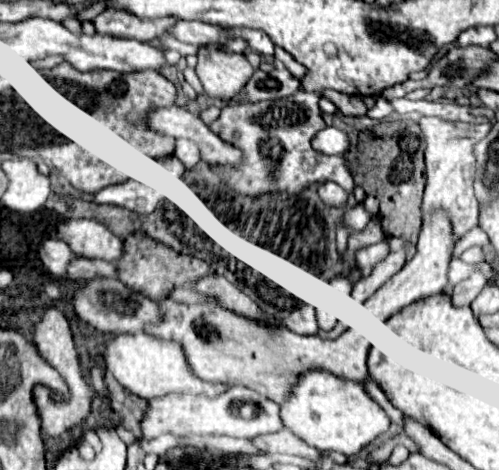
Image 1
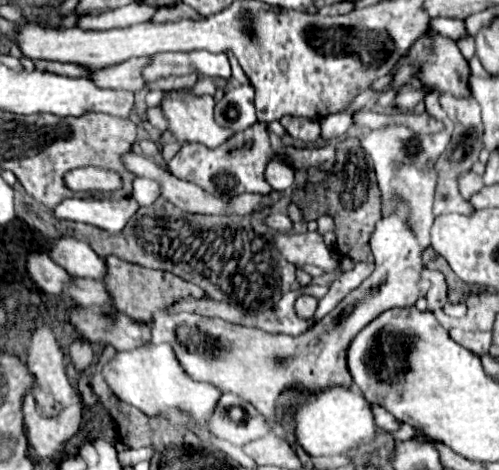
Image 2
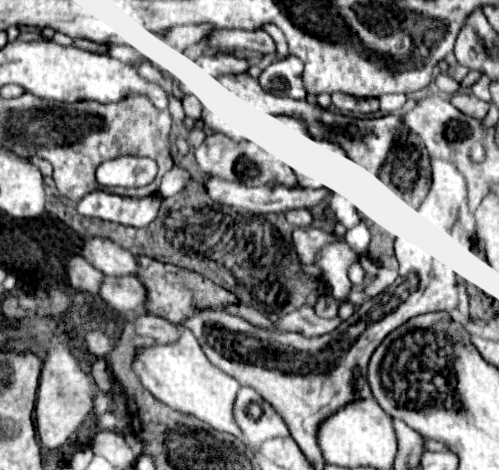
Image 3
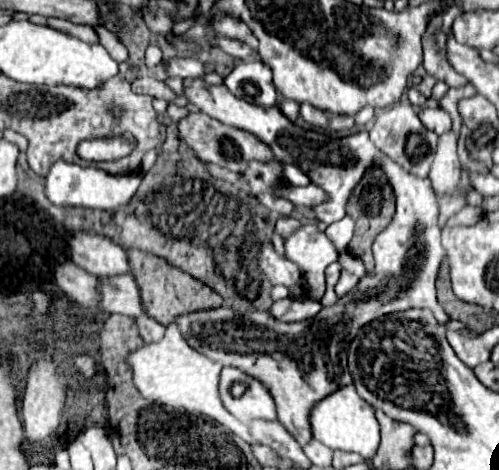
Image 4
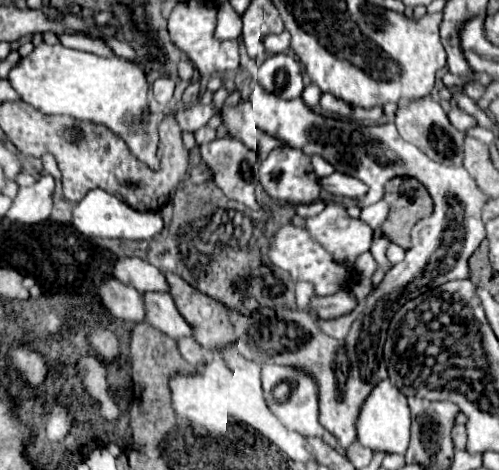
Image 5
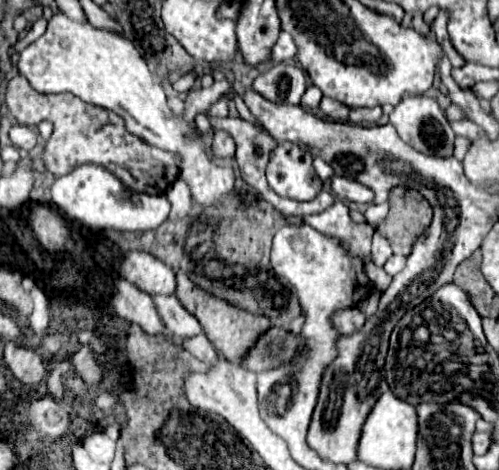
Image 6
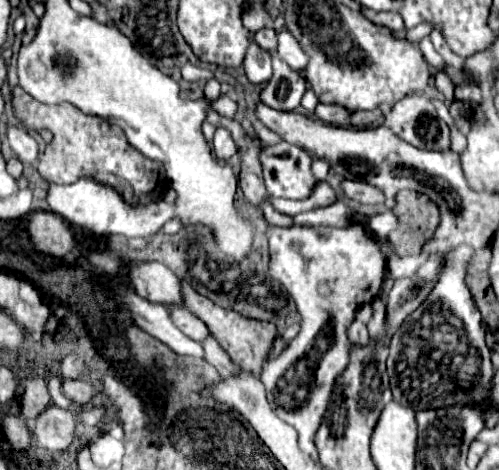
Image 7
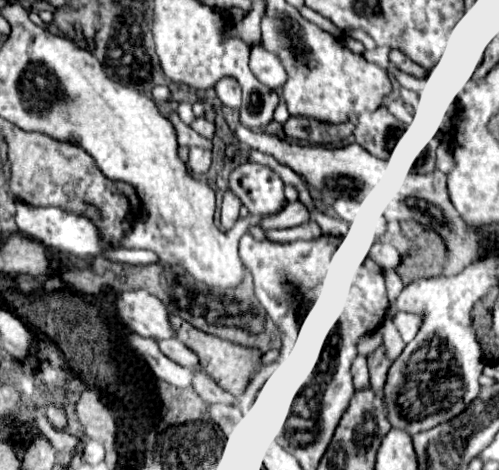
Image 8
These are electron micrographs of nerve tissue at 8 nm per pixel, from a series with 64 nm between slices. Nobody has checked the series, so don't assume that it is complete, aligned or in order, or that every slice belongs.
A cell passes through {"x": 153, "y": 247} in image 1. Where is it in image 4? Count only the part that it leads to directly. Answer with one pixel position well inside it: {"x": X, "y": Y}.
{"x": 167, "y": 293}

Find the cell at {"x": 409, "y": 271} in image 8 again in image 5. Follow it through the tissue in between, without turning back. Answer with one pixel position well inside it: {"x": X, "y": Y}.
{"x": 410, "y": 203}

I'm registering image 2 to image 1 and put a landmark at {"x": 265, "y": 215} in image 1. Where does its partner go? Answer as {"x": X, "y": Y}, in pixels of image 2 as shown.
{"x": 222, "y": 245}

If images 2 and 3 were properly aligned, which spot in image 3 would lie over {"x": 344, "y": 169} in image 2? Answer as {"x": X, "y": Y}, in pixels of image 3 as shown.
{"x": 395, "y": 146}

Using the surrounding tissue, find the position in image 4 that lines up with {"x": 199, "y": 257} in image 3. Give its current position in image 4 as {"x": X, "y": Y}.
{"x": 180, "y": 240}

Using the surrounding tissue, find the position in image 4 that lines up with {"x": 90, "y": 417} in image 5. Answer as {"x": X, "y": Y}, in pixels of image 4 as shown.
{"x": 68, "y": 410}

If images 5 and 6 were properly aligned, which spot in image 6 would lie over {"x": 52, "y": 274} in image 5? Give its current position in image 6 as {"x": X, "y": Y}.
{"x": 47, "y": 268}

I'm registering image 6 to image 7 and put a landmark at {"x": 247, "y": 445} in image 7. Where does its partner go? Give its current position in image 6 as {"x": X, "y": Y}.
{"x": 242, "y": 453}

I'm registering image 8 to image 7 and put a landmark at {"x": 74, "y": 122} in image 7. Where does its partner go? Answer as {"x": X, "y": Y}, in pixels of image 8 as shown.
{"x": 46, "y": 143}

